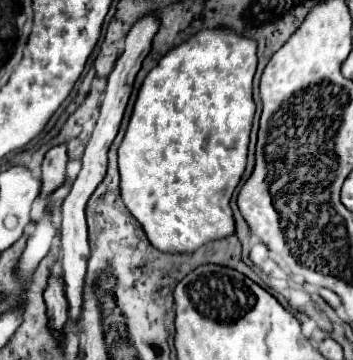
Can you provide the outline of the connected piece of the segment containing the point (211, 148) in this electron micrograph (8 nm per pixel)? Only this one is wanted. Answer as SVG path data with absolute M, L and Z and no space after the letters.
M205 29L171 49L145 77L119 147L121 199L141 223L149 243L163 253L193 253L205 243L235 233L231 197L247 165L249 131L255 115L251 83L257 67L257 47L233 31Z

